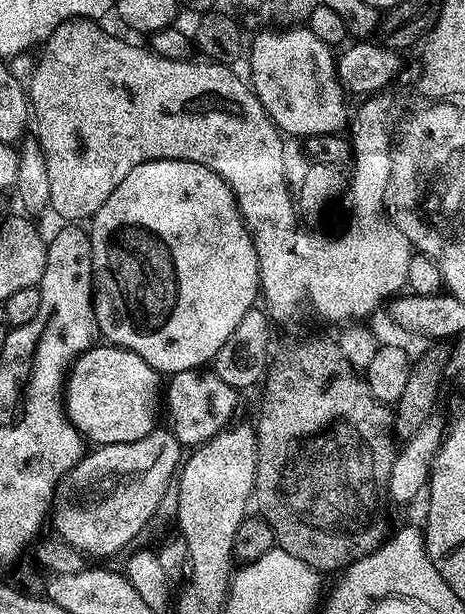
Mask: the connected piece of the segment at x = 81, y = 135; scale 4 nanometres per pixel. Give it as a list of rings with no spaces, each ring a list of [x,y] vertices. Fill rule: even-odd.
[[[66,20],[47,38],[41,45],[40,53],[42,57],[38,60],[38,69],[34,72],[30,84],[28,80],[28,99],[30,101],[30,111],[32,113],[32,128],[35,128],[36,139],[42,148],[44,162],[48,162],[48,178],[50,179],[50,208],[61,219],[66,222],[86,222],[108,202],[108,194],[124,182],[124,177],[128,175],[128,170],[140,166],[149,160],[187,160],[188,162],[200,162],[208,166],[208,170],[215,172],[217,176],[226,181],[226,185],[234,192],[234,199],[238,202],[238,210],[242,213],[242,219],[246,229],[250,232],[250,237],[254,239],[254,249],[258,259],[258,283],[260,285],[261,295],[265,298],[281,298],[288,302],[299,300],[303,296],[304,290],[312,287],[312,270],[308,262],[308,253],[310,248],[306,248],[306,239],[290,240],[290,226],[292,217],[286,213],[286,192],[288,185],[285,176],[280,172],[280,133],[270,121],[270,116],[264,110],[264,106],[259,102],[254,89],[250,87],[245,79],[242,80],[233,71],[233,67],[216,64],[213,62],[201,62],[202,64],[193,64],[190,58],[181,60],[169,60],[160,57],[149,47],[137,48],[134,44],[129,44],[126,40],[117,40],[114,36],[109,36],[99,25],[92,20]],[[258,176],[270,176],[266,184],[258,184]],[[274,232],[282,232],[282,240],[274,240]]]

